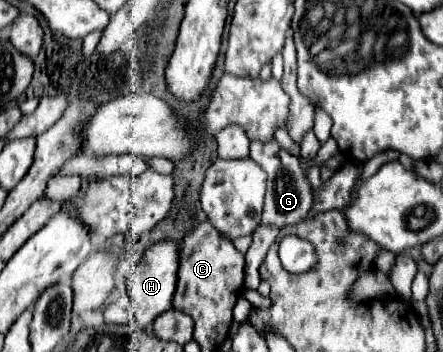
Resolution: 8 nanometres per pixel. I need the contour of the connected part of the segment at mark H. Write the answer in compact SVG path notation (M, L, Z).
M157 242L145 252L143 260L127 276L127 294L131 298L133 308L137 310L137 326L149 326L159 314L171 310L177 262L179 262L179 246L173 242Z

